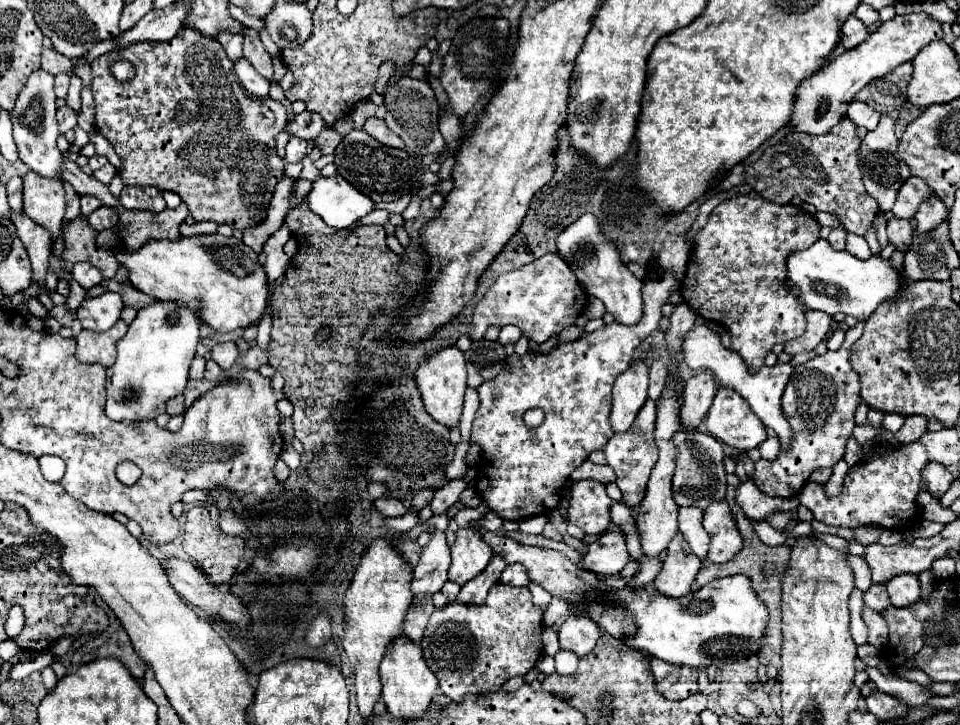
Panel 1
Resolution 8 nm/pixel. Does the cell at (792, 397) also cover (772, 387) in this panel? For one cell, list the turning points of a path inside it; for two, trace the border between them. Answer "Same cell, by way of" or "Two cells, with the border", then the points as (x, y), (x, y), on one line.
Two cells, with the border (780, 449), (788, 449), (788, 445), (791, 445), (792, 442), (791, 425), (783, 414), (781, 398), (794, 367)

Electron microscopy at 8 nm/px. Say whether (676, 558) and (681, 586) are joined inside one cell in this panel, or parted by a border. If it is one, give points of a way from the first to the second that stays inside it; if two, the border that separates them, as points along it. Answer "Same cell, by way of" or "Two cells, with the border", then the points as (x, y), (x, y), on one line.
Same cell, by way of (684, 570)

